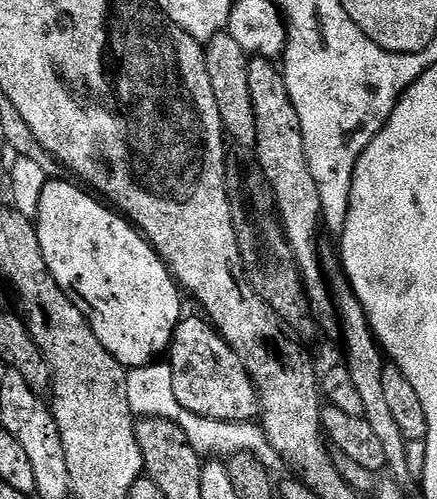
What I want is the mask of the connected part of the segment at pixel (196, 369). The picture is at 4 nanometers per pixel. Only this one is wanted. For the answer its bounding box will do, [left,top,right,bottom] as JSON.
[167,315,259,424]

